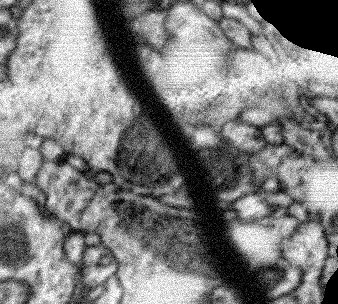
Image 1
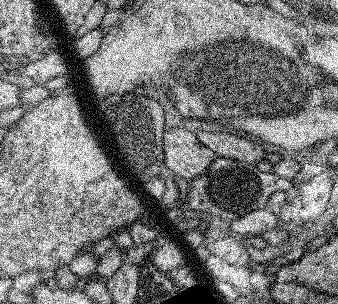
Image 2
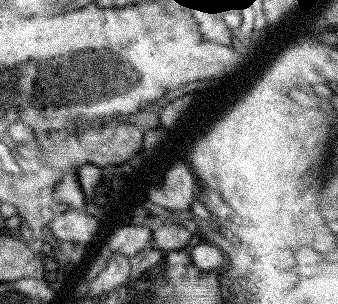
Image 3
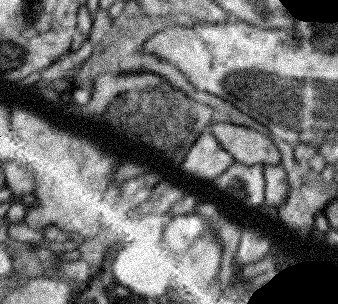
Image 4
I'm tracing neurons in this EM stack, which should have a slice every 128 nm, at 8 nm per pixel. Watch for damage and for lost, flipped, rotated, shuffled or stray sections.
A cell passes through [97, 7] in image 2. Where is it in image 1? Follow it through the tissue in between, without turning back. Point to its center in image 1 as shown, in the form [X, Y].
[75, 243]

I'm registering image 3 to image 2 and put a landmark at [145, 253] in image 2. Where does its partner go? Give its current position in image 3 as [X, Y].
[198, 236]

